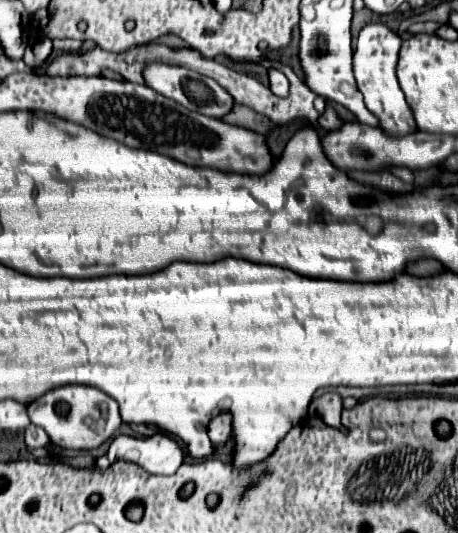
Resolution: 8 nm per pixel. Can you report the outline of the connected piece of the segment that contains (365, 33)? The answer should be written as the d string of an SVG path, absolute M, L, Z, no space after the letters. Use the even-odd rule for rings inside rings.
M366 24L360 30L356 50L354 50L354 76L358 82L358 90L364 96L366 108L378 116L380 126L388 134L408 134L410 130L416 130L416 122L412 118L412 110L406 104L406 98L398 86L396 80L396 60L400 50L400 36L392 32L384 24Z

